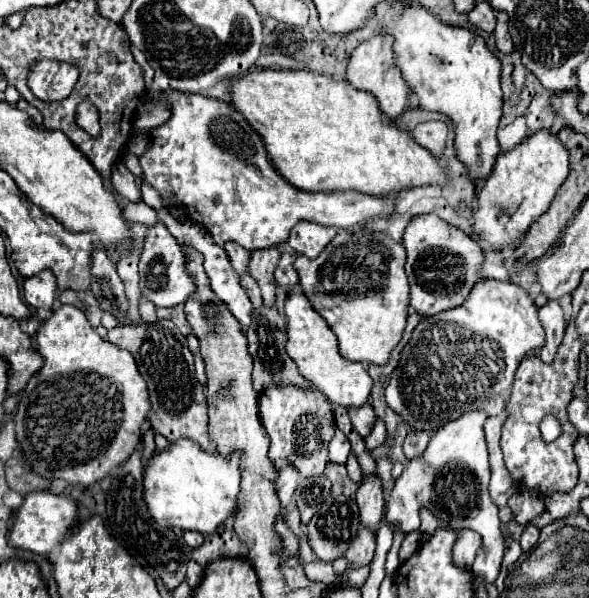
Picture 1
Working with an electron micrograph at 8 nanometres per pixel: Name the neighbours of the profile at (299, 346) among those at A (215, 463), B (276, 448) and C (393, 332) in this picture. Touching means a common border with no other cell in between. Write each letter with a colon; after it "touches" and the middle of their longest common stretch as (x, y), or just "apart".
A: apart
B: touches (322, 393)
C: touches (329, 328)

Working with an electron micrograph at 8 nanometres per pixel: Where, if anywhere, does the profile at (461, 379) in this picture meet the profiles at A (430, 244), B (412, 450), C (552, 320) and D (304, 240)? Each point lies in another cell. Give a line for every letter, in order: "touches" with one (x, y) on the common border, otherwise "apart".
A: touches (454, 306)
B: touches (419, 431)
C: touches (543, 329)
D: apart

